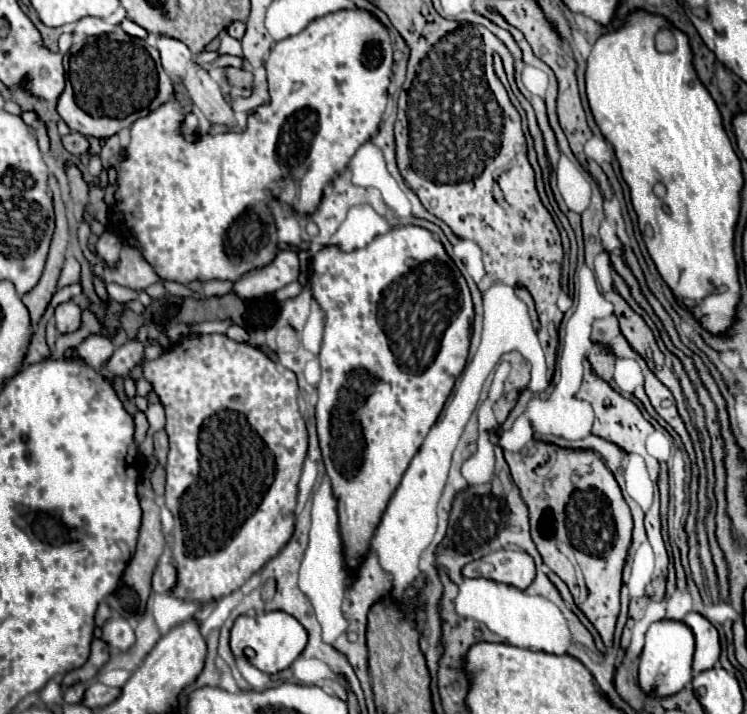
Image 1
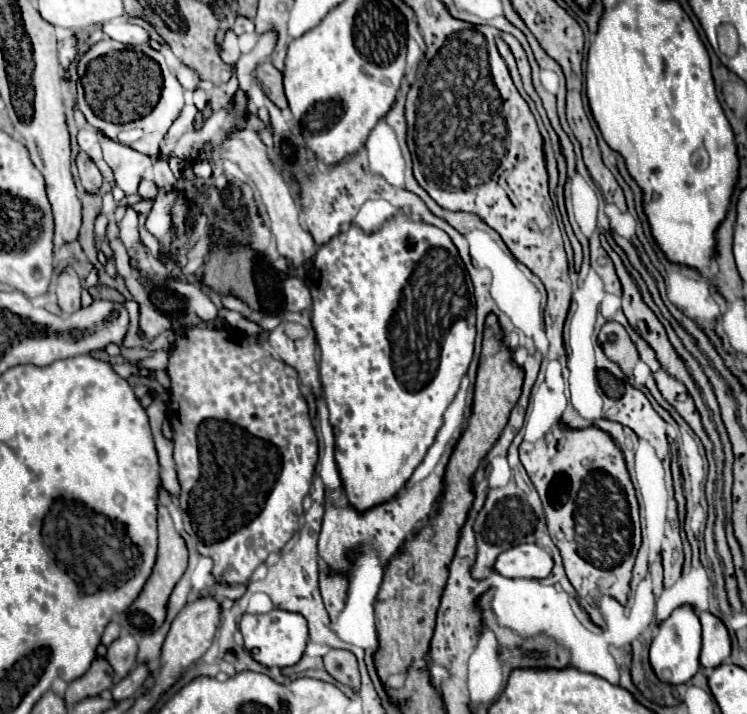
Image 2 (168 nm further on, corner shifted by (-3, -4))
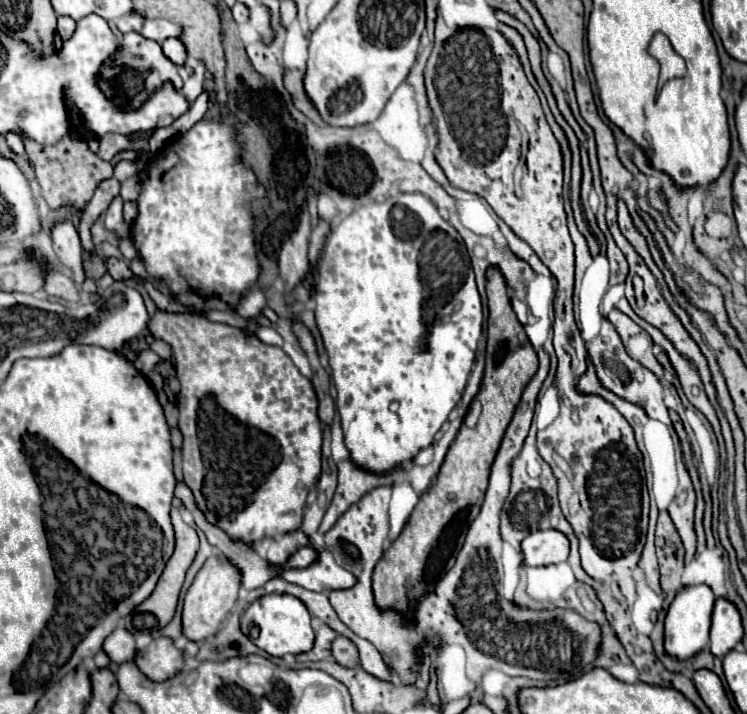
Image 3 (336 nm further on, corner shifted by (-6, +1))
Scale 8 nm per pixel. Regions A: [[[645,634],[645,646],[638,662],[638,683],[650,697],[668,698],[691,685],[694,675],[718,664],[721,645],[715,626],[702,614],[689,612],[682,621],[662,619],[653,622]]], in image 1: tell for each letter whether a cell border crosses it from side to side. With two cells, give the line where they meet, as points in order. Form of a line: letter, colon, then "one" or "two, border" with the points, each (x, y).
A: two, border (682, 620), (694, 637), (694, 650), (691, 660), (691, 670), (694, 674)

